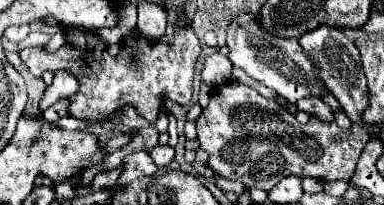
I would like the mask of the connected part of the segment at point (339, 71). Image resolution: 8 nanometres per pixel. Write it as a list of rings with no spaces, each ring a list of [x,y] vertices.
[[[324,25],[304,33],[298,41],[304,47],[304,51],[312,57],[312,61],[320,65],[320,77],[324,77],[328,89],[332,89],[334,97],[342,103],[344,113],[350,117],[352,123],[360,125],[360,113],[364,113],[364,109],[368,107],[368,95],[366,95],[366,77],[360,65],[360,53],[356,49],[356,43],[348,39],[340,29]]]

